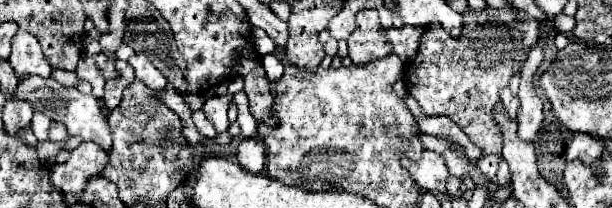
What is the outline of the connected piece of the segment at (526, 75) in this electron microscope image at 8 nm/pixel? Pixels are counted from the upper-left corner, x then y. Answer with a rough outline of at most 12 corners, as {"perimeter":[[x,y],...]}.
{"perimeter":[[535,44],[521,70],[519,138],[535,140],[543,102],[533,90],[533,74],[543,60]]}

